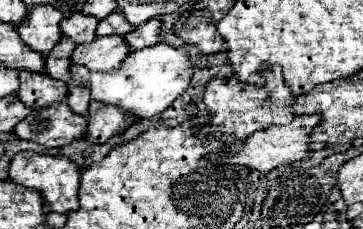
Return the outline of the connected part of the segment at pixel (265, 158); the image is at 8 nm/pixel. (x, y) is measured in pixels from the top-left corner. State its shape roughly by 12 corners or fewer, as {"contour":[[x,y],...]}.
{"contour":[[321,115],[253,133],[225,161],[269,173],[309,159]]}

